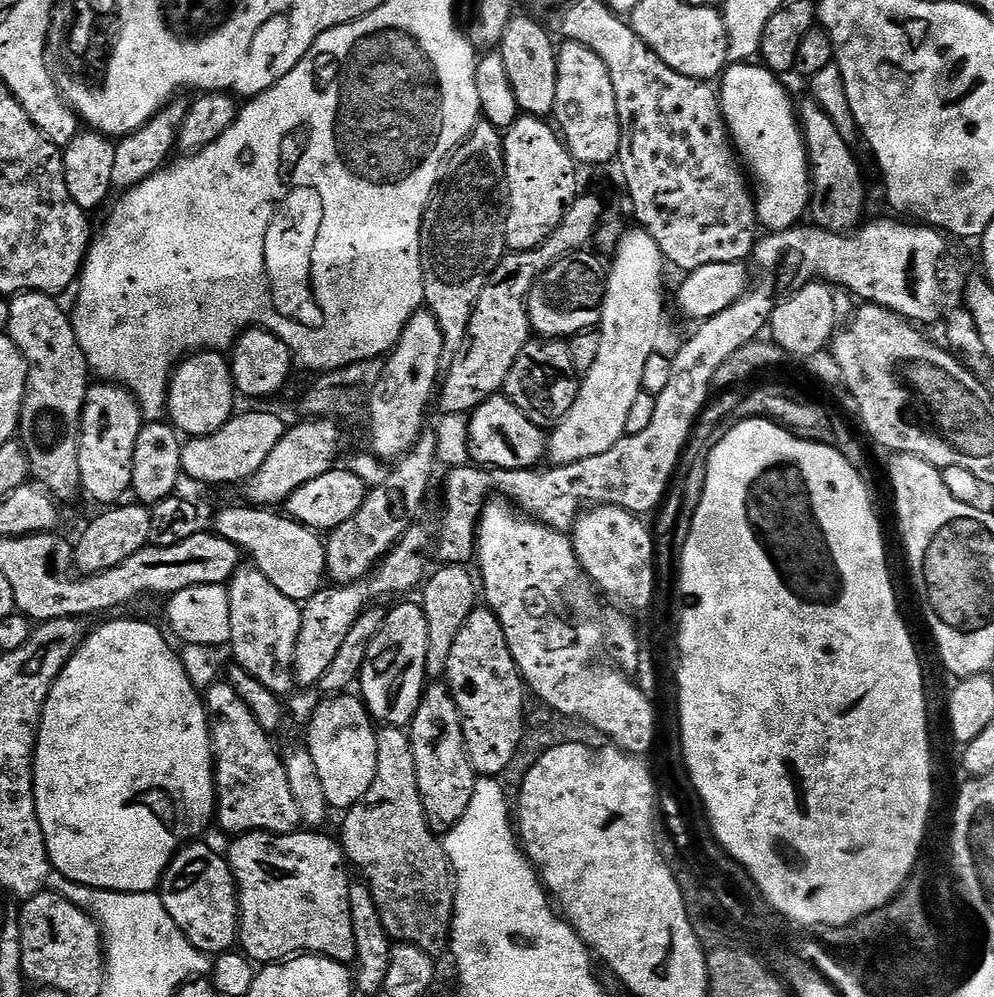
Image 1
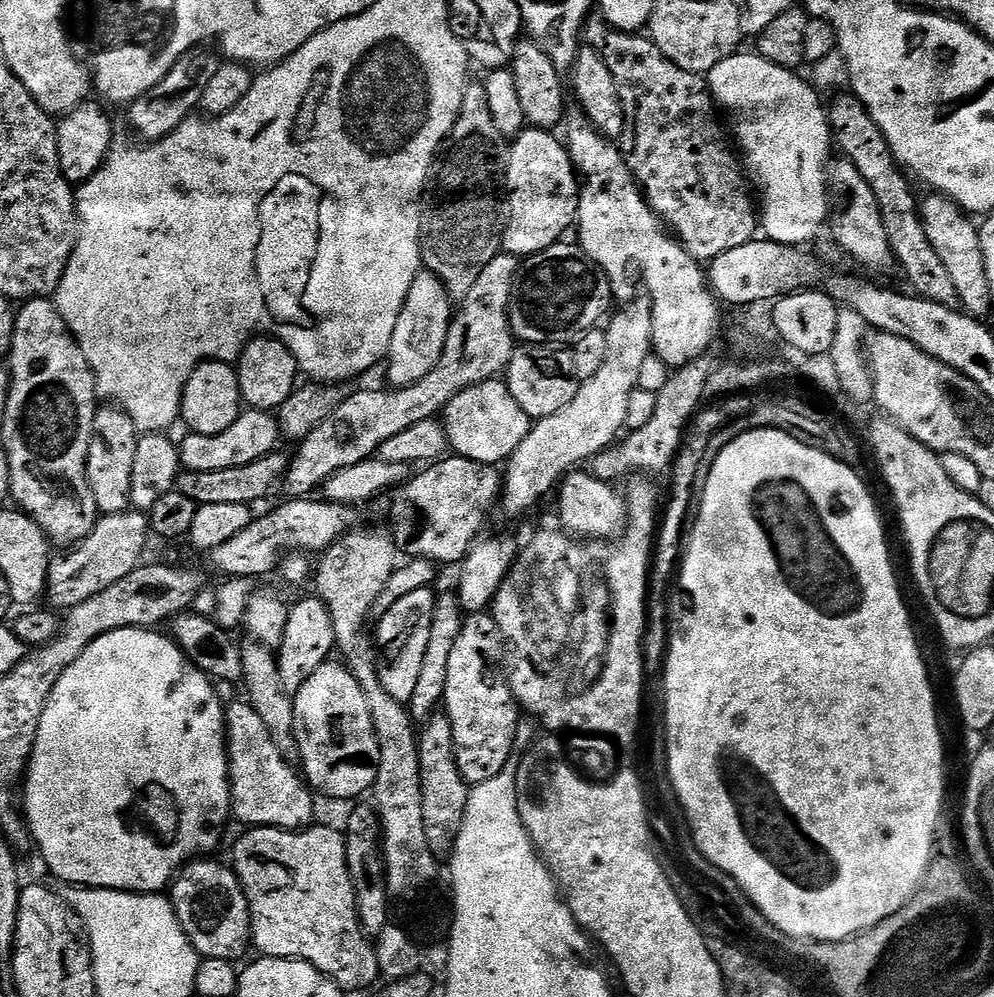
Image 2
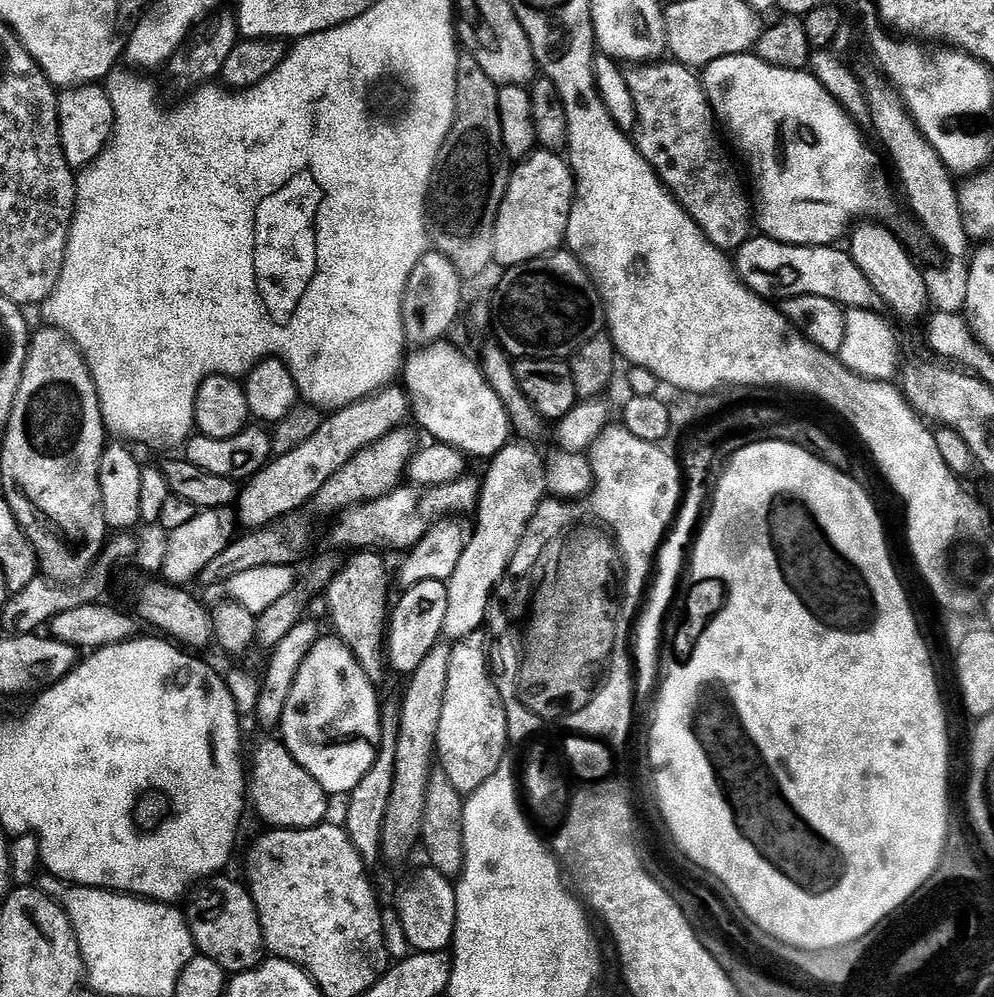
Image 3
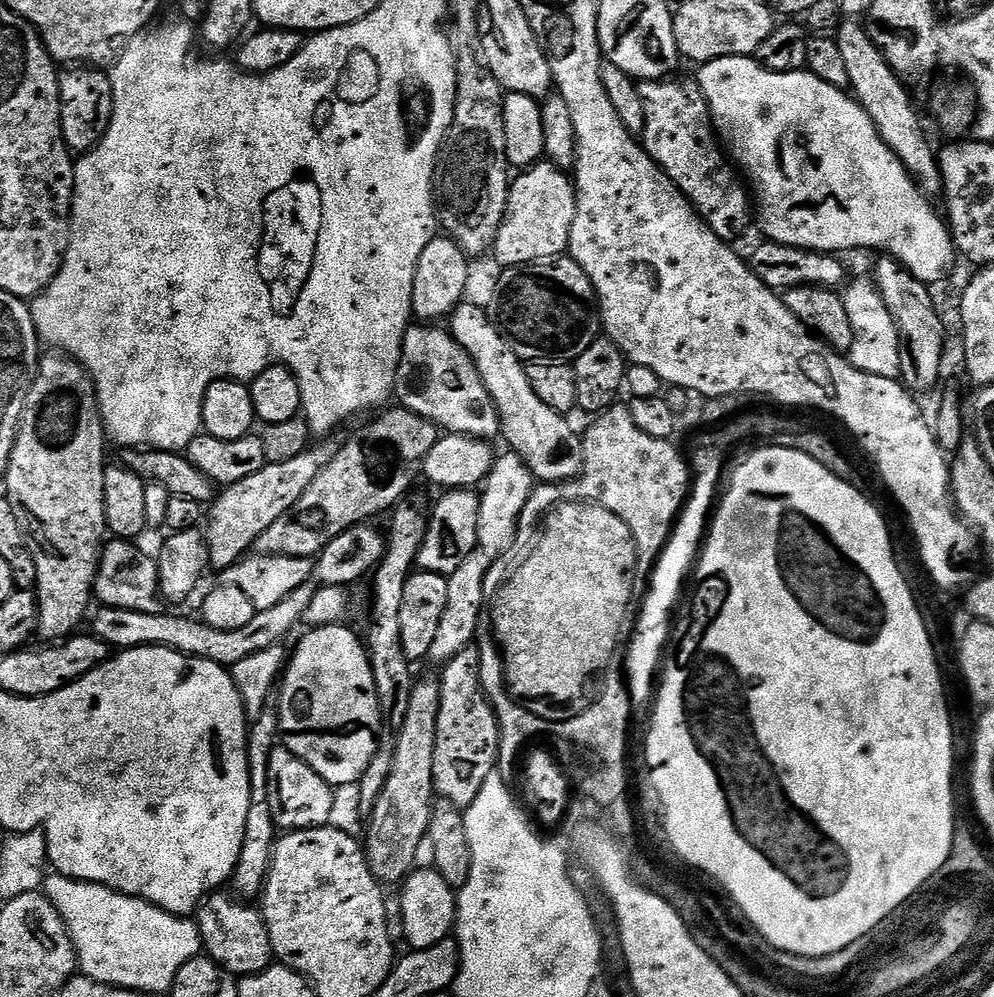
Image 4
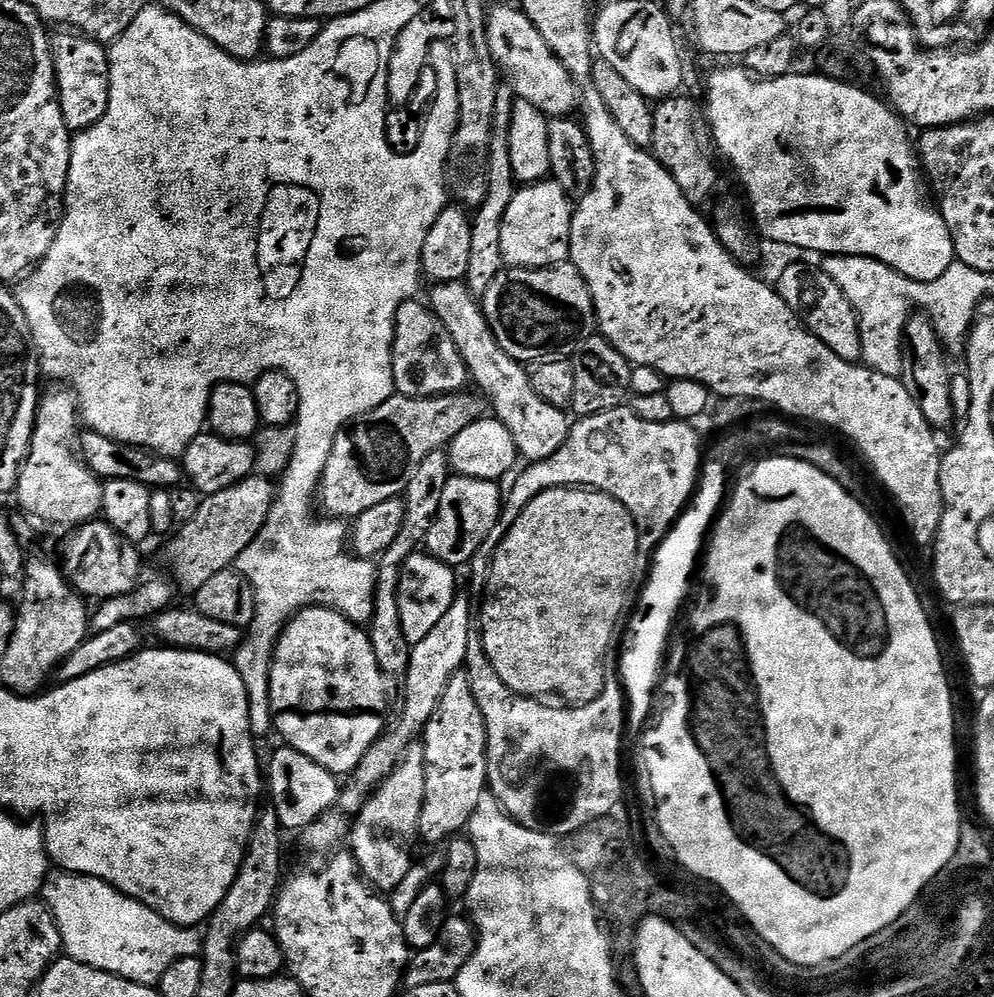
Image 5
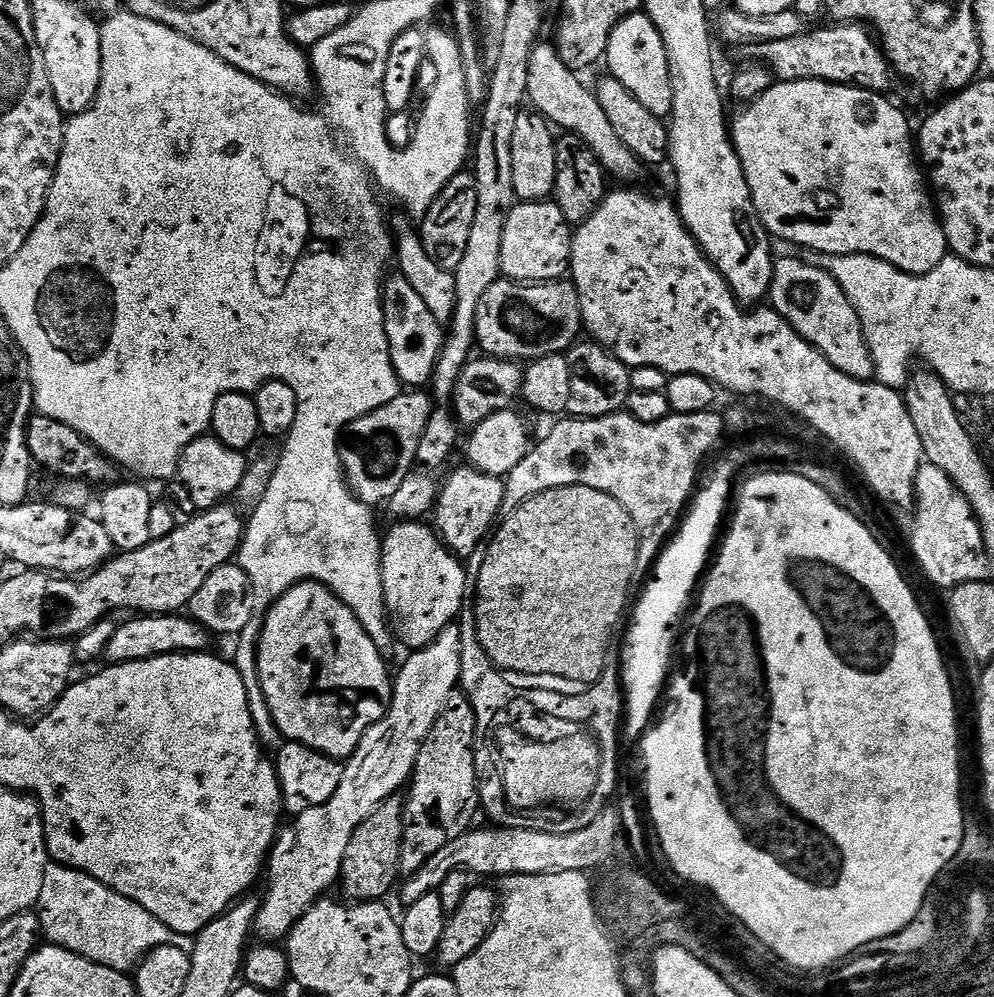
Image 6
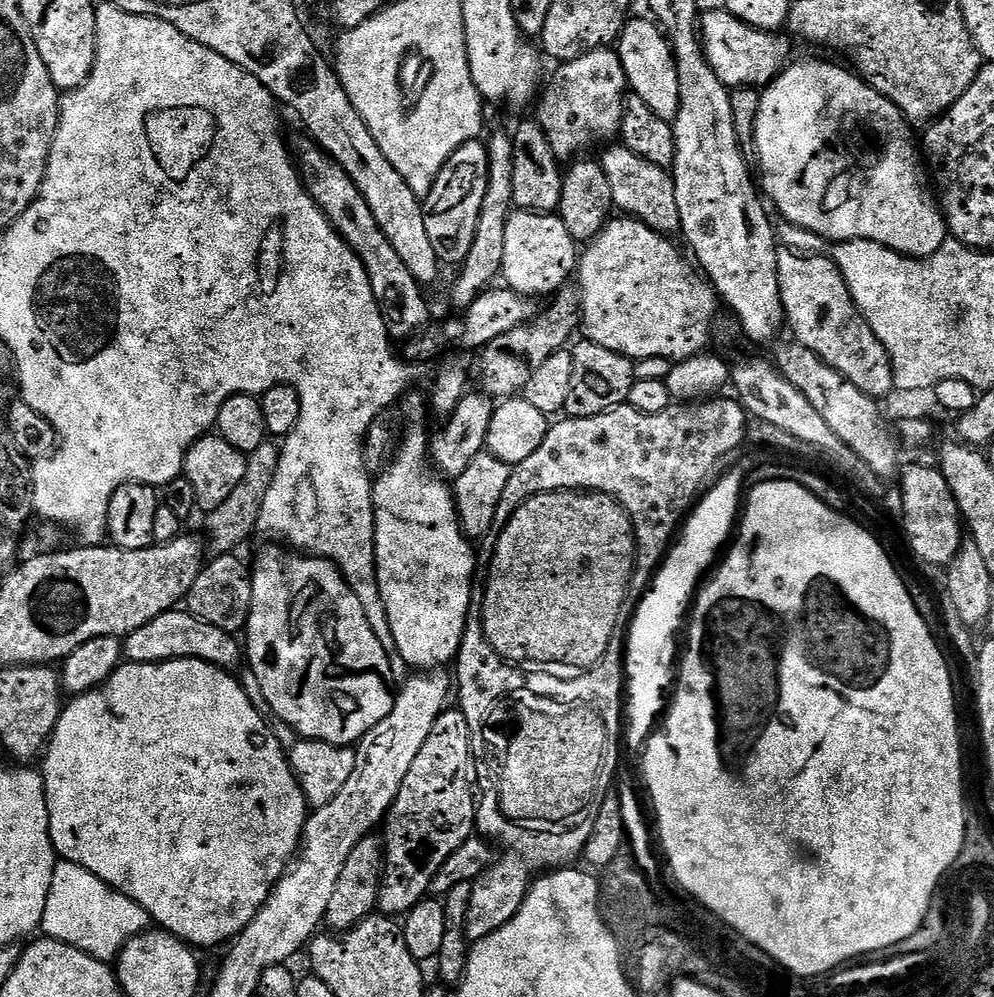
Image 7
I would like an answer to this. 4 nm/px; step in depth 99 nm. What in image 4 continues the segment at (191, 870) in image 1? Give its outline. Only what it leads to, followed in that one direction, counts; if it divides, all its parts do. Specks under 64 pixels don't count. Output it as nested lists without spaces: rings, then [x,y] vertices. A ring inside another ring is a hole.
[[[213,894],[204,903],[196,909],[194,919],[198,930],[200,931],[203,951],[212,961],[220,967],[225,973],[233,972],[236,978],[245,976],[257,976],[260,972],[265,972],[273,967],[274,957],[272,955],[272,943],[268,928],[264,925],[264,917],[259,907],[254,907],[251,903],[237,898],[235,895],[220,896],[224,894]]]

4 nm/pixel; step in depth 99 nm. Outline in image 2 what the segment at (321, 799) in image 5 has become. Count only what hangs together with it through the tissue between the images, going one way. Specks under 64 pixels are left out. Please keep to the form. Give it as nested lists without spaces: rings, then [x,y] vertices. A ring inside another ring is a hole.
[[[237,702],[227,705],[226,723],[228,725],[228,771],[232,778],[232,811],[235,819],[240,819],[244,826],[257,828],[303,830],[309,827],[313,823],[312,815],[316,812],[315,806],[312,805],[313,789],[305,783],[301,773],[293,765],[284,761],[278,746],[274,746],[274,738],[270,738],[270,730],[266,730],[266,722],[258,718],[251,704]]]

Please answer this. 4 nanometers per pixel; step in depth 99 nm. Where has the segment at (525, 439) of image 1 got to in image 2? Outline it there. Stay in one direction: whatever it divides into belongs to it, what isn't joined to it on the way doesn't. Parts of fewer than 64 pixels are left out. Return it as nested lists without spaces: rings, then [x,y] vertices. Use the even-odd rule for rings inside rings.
[[[497,378],[487,380],[476,388],[468,388],[462,394],[454,397],[442,413],[442,423],[448,435],[451,451],[455,455],[465,456],[474,462],[500,466],[522,446],[534,421],[531,416],[526,414],[526,410],[522,410],[522,406],[518,406],[518,402],[514,402],[514,394],[510,394],[507,383],[503,379]]]

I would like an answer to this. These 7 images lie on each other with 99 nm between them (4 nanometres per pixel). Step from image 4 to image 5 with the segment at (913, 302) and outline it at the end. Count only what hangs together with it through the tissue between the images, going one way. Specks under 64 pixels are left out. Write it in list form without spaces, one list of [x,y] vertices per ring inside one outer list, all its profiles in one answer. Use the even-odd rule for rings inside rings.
[[[913,314],[908,317],[904,333],[900,339],[900,353],[902,354],[902,370],[899,380],[906,386],[910,398],[922,410],[922,418],[932,425],[933,429],[941,430],[954,420],[952,411],[952,382],[953,373],[948,373],[948,360],[944,357],[945,345],[940,343],[940,336],[936,327],[932,325],[932,318],[927,314]]]

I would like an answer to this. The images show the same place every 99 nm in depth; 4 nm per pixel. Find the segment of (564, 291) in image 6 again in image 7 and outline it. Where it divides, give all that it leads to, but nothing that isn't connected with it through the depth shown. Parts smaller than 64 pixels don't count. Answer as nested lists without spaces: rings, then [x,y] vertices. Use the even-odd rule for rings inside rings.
[[[493,287],[491,290],[485,290],[469,308],[463,309],[461,320],[448,320],[444,328],[435,322],[429,323],[420,329],[411,338],[405,339],[403,359],[409,362],[425,362],[432,360],[444,348],[444,336],[448,340],[460,340],[464,348],[473,348],[479,350],[485,348],[498,334],[506,334],[506,330],[514,330],[518,326],[527,324],[529,320],[536,317],[538,311],[537,301],[527,296],[519,296],[517,292],[509,290],[507,287]]]

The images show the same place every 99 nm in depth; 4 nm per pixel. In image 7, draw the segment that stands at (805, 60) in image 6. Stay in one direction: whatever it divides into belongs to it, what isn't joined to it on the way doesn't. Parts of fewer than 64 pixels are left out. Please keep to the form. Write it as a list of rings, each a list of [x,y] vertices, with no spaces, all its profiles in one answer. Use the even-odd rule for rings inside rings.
[[[723,7],[720,8],[706,13],[705,16],[703,13],[698,20],[700,46],[710,70],[714,70],[716,77],[729,90],[771,84],[793,59],[792,48],[788,45],[789,37],[776,36],[780,34],[772,30],[754,28]]]

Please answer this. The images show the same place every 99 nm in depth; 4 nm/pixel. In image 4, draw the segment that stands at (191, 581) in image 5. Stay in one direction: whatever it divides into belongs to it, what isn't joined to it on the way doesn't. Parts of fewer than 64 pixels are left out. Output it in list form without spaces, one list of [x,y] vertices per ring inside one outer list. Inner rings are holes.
[[[328,442],[317,443],[320,444],[317,448],[316,445],[309,447],[308,451],[298,454],[298,458],[290,458],[290,462],[265,463],[258,474],[227,485],[217,495],[206,516],[207,563],[212,568],[223,570],[235,566],[249,555],[259,536],[266,534],[282,514],[291,512],[298,498],[306,494],[310,482],[332,461],[334,448],[324,443]]]

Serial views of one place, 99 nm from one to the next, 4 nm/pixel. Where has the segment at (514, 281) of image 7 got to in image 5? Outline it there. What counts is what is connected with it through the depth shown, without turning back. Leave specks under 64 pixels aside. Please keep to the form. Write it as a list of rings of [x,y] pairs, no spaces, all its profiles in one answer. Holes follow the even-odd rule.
[[[551,178],[517,187],[506,218],[502,218],[502,258],[508,268],[553,268],[556,264],[565,263],[571,257],[570,234],[572,233],[573,201]]]

